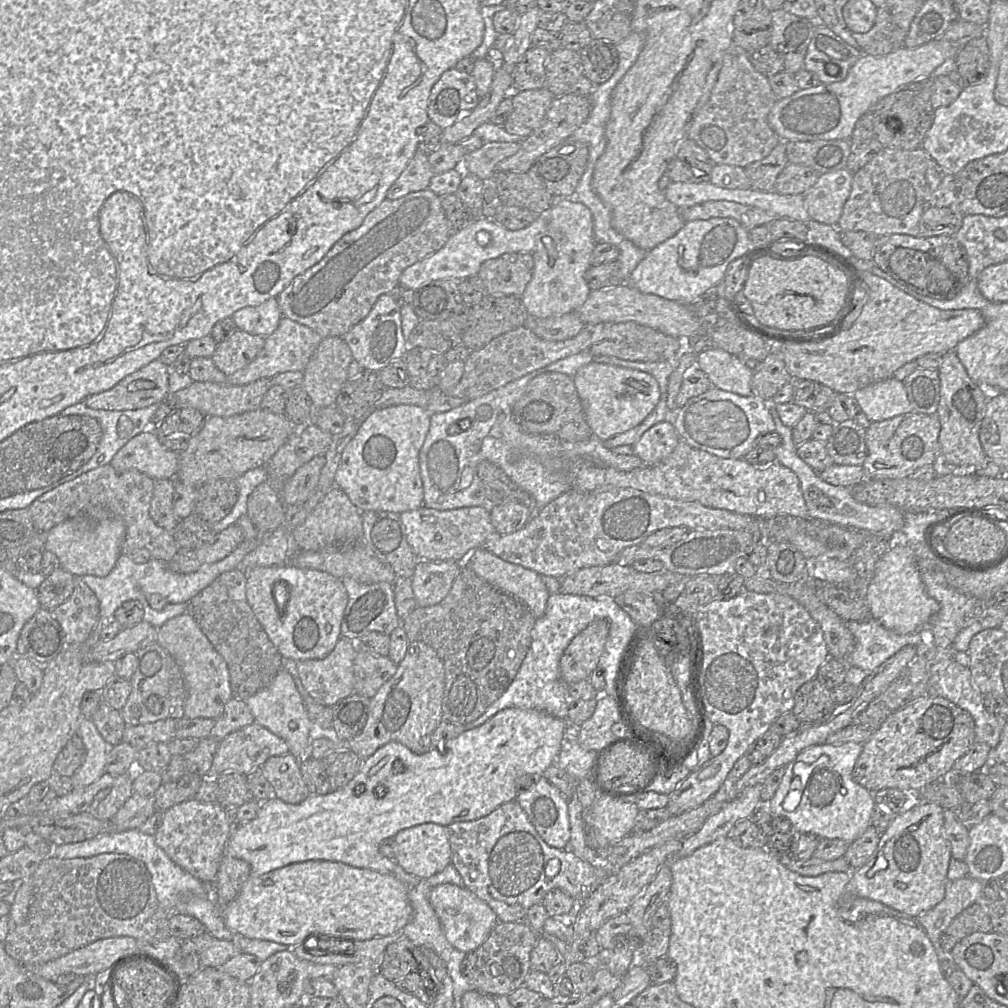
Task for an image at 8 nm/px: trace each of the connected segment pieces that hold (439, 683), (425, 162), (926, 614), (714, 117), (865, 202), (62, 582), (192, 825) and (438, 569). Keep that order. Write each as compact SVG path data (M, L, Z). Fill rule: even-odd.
M410 641L404 658L397 664L396 673L371 698L363 731L348 741L337 737L313 739L308 755L322 759L335 750L352 750L363 759L367 759L378 748L391 741L402 743L416 754L424 754L433 748L431 735L443 721L444 691L444 666L436 651L424 642Z
M417 150L398 179L387 191L386 199L395 200L411 192L424 190L428 188L434 175L428 155Z
M895 540L878 560L864 599L870 608L872 619L901 635L925 628L930 618L940 609L939 603L927 594L917 568L914 550L904 540Z
M733 43L723 55L722 66L711 95L694 115L687 137L705 150L714 164L744 168L767 157L781 141L768 122L769 112L776 101L769 78L754 68L748 58L748 51Z
M922 147L914 150L882 149L853 174L850 195L836 227L841 232L864 231L876 236L954 236L962 226L963 217L958 206L954 175L944 170Z
M62 567L45 577L36 589L41 607L53 610L65 602L74 590L74 576Z
M193 798L163 812L163 821L155 834L155 842L176 865L200 881L212 883L233 828L225 808L218 803L203 803Z
M417 560L411 573L417 606L439 603L448 594L459 569L459 563L453 560Z

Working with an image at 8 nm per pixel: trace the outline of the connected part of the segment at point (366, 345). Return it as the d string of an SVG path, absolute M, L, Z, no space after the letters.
M383 294L373 306L368 316L355 325L345 336L354 360L365 371L379 372L393 361L404 359L408 350L407 339L401 326L401 307L392 294Z

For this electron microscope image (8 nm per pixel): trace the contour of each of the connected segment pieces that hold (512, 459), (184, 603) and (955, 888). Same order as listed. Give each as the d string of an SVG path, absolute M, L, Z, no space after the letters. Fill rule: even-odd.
M535 370L517 380L491 391L479 398L447 412L431 414L431 425L419 453L420 477L423 485L423 506L437 510L450 510L462 507L492 507L492 499L484 492L484 484L477 475L477 466L487 460L498 466L520 489L530 495L533 505L530 507L530 518L538 515L548 503L572 489L570 477L566 472L566 461L573 458L590 457L593 462L604 464L621 471L630 471L644 467L644 462L633 455L633 446L622 445L614 449L606 447L603 441L591 437L581 442L570 442L550 434L531 434L524 431L513 418L513 407L524 393L531 380L542 373ZM469 420L469 426L461 430L459 421Z
M256 539L244 540L232 553L220 561L202 565L197 571L180 574L171 571L167 563L152 558L147 563L137 564L131 556L121 555L113 570L105 577L84 575L82 580L94 592L100 607L101 624L113 619L115 611L127 601L139 601L143 607L143 620L159 629L167 621L176 616L187 613L188 603L200 591L209 586L219 575L238 567L244 557L253 551L260 541ZM159 594L167 600L166 606L156 611L148 603L149 596Z
M969 876L948 880L943 900L932 909L916 917L924 928L940 961L950 955L950 952L945 952L940 945L942 934L964 909L976 902L982 902L982 892L983 882Z

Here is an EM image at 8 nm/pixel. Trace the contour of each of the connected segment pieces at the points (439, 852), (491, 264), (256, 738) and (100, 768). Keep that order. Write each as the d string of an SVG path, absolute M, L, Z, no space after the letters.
M423 823L399 831L395 837L396 862L418 880L440 873L452 862L447 828Z
M506 253L485 261L478 272L486 295L521 297L532 278L532 253Z
M259 723L229 734L218 743L212 763L212 774L229 771L249 774L272 756L290 752L287 742Z
M83 718L77 735L86 749L86 758L79 770L67 781L67 789L86 787L105 773L110 747L98 732L91 719Z

